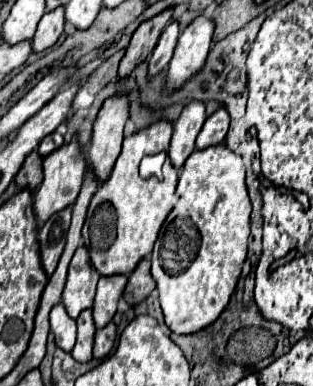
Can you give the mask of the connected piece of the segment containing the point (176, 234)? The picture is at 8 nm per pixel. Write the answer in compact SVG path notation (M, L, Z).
M223 143L213 145L209 149L193 151L193 155L185 161L185 165L179 171L177 191L179 191L179 203L169 213L155 241L151 275L157 283L165 323L171 327L173 333L187 335L211 325L219 317L219 313L227 307L229 297L237 285L241 265L247 257L251 201L247 195L245 167L241 155L233 153Z

